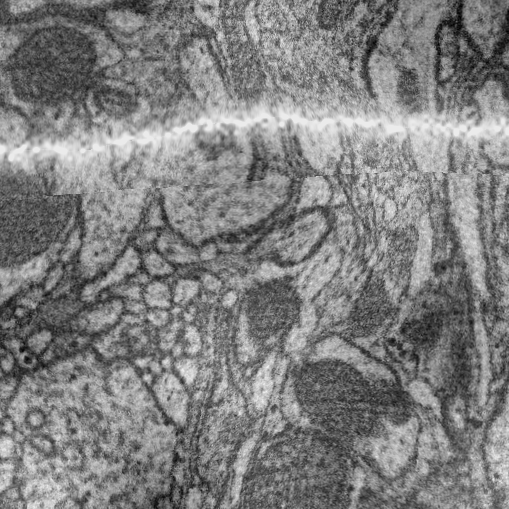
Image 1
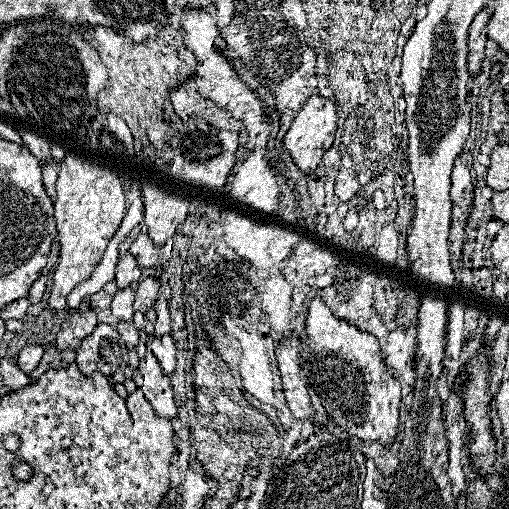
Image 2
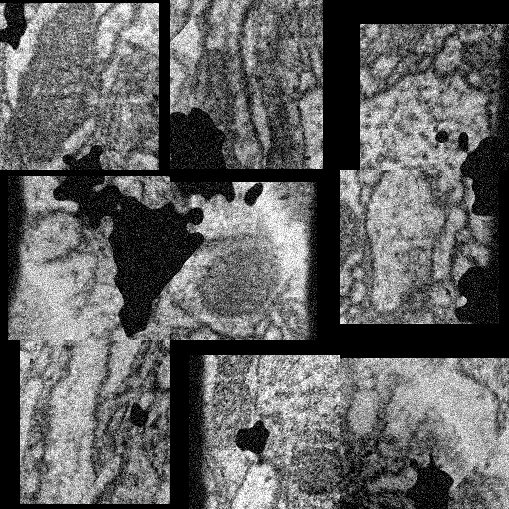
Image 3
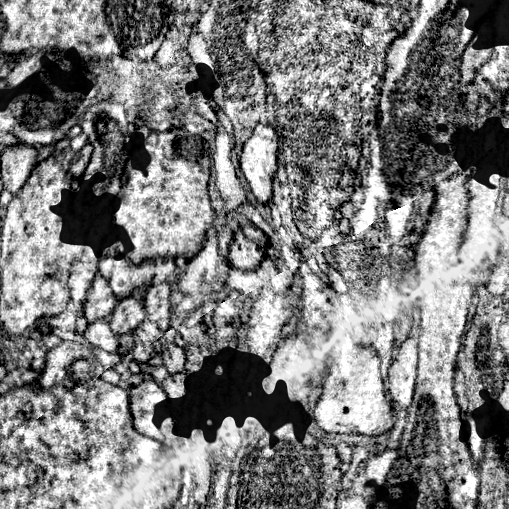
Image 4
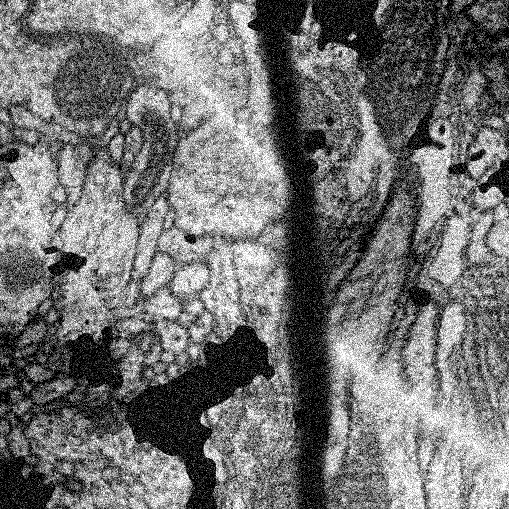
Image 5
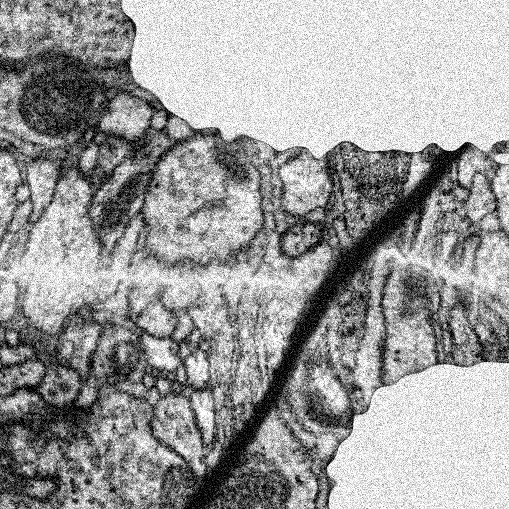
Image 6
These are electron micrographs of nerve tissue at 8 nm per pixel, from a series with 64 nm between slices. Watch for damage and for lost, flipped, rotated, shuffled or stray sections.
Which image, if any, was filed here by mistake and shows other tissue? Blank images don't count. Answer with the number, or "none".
none

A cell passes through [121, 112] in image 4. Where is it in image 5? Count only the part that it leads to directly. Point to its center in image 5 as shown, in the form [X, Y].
[148, 109]

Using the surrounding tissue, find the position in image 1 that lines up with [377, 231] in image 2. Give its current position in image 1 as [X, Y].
[415, 215]

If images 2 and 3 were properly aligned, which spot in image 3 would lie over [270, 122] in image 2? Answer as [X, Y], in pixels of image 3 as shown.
[222, 488]

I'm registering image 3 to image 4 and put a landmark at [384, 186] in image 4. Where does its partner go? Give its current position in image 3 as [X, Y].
[18, 155]

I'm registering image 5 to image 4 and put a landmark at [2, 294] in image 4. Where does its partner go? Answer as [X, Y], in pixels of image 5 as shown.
[69, 314]

